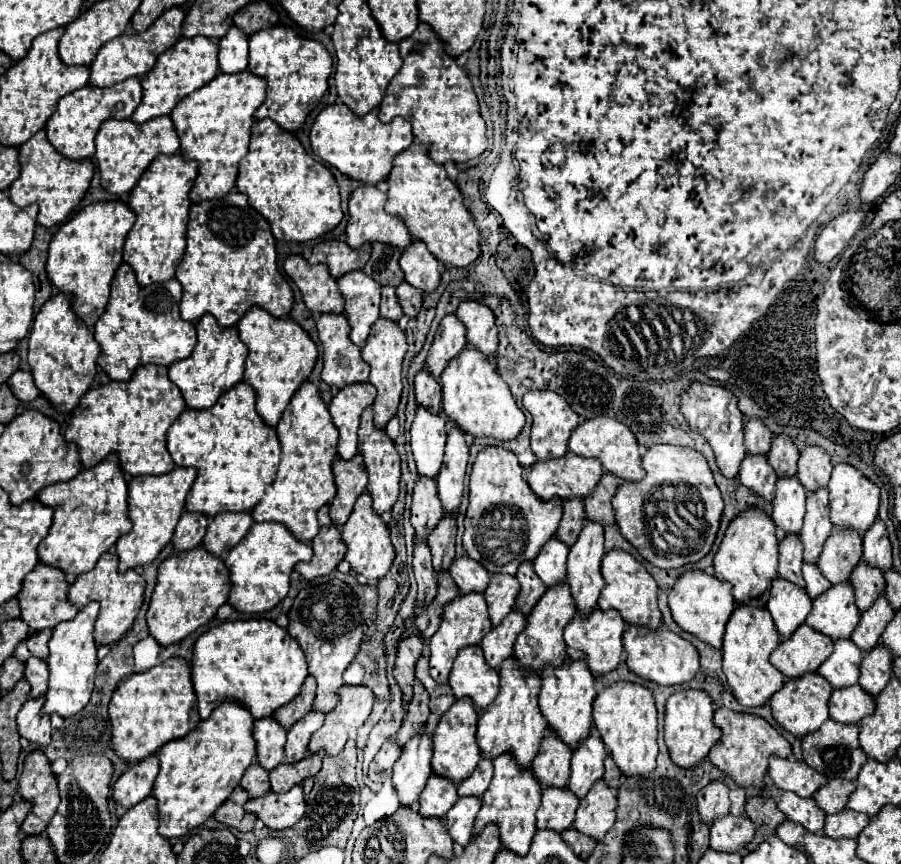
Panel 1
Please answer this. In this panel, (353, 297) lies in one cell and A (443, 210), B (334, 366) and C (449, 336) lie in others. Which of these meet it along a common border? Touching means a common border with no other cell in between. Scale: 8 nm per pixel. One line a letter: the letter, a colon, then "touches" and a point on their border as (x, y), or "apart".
A: apart
B: touches (349, 332)
C: apart

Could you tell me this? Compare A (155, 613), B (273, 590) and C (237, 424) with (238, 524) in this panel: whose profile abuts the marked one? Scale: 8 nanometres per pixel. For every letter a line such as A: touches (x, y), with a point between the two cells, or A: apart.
A: touches (210, 553)
B: touches (239, 541)
C: touches (230, 511)

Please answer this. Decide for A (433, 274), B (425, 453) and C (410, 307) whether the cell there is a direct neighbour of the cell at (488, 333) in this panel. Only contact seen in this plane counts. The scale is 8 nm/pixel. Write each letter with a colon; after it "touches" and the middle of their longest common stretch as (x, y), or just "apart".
A: apart
B: apart
C: apart

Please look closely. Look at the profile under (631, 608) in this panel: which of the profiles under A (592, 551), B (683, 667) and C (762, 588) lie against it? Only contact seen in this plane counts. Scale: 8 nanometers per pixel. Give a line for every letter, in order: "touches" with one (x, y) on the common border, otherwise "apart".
A: touches (603, 579)
B: touches (644, 626)
C: apart

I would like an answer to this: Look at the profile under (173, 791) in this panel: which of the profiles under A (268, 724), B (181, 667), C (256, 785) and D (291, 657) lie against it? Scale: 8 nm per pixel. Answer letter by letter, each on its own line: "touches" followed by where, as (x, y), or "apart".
A: touches (254, 741)
B: touches (178, 738)
C: touches (244, 773)
D: touches (233, 702)

